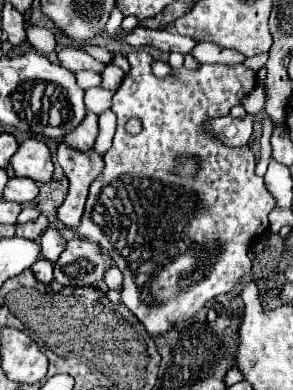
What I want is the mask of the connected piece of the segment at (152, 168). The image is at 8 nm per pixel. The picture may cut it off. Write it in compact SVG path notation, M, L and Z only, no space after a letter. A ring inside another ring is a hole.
M144 50L130 52L130 54L126 54L126 58L130 62L130 70L124 74L122 84L116 90L116 100L112 100L112 106L110 106L110 110L118 118L118 130L116 130L112 148L104 154L104 164L106 164L104 166L104 172L90 186L90 194L88 194L88 200L86 200L86 208L84 208L82 220L80 220L78 228L72 228L72 230L76 234L84 236L84 238L90 238L90 240L102 244L102 248L106 248L110 252L110 256L114 258L116 266L124 274L124 292L122 292L124 306L144 324L144 328L150 334L156 336L156 334L168 332L172 328L172 324L176 324L180 320L192 318L200 308L204 308L214 298L218 298L222 294L228 294L244 276L250 274L252 262L248 258L248 250L256 242L256 238L260 238L268 230L268 212L274 208L274 198L266 190L264 178L260 178L260 176L254 174L254 166L256 166L254 152L250 148L226 148L226 144L222 144L220 140L216 140L216 136L210 134L210 132L206 132L206 128L204 128L208 120L218 118L218 116L226 116L230 112L230 108L236 106L254 88L254 84L256 84L256 72L252 72L244 64L232 64L232 66L226 66L226 64L202 64L198 70L180 68L174 78L162 78L160 80L160 78L156 78L152 74L152 62L154 62L154 58L148 52L144 52ZM130 118L138 118L142 122L142 132L136 134L136 136L130 136L126 132L126 120L130 120ZM180 154L200 156L202 166L200 166L200 172L196 174L196 178L178 178L178 176L172 176L170 170L174 166L176 156L180 156Z

